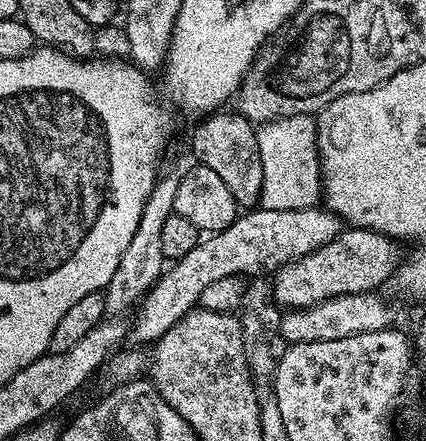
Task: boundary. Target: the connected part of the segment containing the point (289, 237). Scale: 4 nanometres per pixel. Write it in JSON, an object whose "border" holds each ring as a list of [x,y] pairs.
{"border":[[[254,207],[242,212],[233,220],[231,227],[198,240],[187,255],[172,262],[162,272],[161,278],[141,299],[136,310],[137,319],[128,326],[126,340],[137,347],[156,343],[167,331],[171,331],[171,327],[198,308],[203,290],[209,284],[245,273],[276,274],[287,263],[331,243],[342,228],[341,218],[324,207],[299,211],[271,211]]]}

